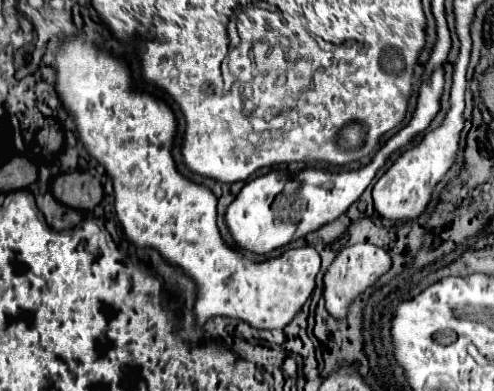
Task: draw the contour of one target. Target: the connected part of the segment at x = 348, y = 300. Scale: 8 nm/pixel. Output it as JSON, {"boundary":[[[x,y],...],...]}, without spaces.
{"boundary":[[[358,243],[352,247],[342,249],[330,269],[324,275],[324,299],[326,299],[326,311],[334,319],[346,319],[348,311],[358,295],[362,295],[368,287],[372,287],[388,269],[392,267],[390,255],[376,245],[370,243]]]}

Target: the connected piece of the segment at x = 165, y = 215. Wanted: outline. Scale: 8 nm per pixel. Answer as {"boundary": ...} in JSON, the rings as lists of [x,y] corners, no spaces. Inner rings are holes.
{"boundary":[[[72,37],[60,47],[54,59],[54,67],[58,77],[56,91],[66,109],[74,113],[76,127],[86,151],[106,167],[106,173],[114,181],[116,213],[126,238],[136,247],[156,249],[170,265],[180,267],[196,283],[196,325],[204,327],[208,319],[220,315],[246,321],[254,329],[284,329],[314,291],[314,281],[320,271],[318,251],[306,245],[290,249],[276,259],[254,263],[234,253],[234,249],[228,249],[216,227],[214,193],[184,179],[176,171],[172,159],[176,117],[172,109],[148,93],[136,93],[132,89],[132,77],[126,63],[106,51],[96,49],[92,43],[82,41],[80,37]]]}

